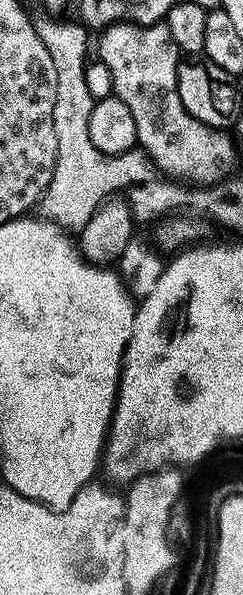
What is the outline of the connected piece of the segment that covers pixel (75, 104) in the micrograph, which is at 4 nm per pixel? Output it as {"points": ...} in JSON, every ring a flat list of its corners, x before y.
{"points":[[55,16,36,17,34,24,38,31,38,39,46,43,46,51,50,51,50,59,54,62,54,71,58,75,58,95,54,99,54,135,58,135,58,159,54,163,54,175,50,179,50,187,46,187,44,196,38,202,47,220,53,221,65,231,79,231,94,215,97,207,104,204,113,195,119,194,120,189,128,189,132,185,132,197,130,204,133,214,137,218,148,217,156,209,155,197,164,205,180,205,184,201,184,193,175,180,165,180,158,172,152,161,142,151,131,153,119,153,118,155,106,155,90,143,90,111,94,104,90,91,86,88,86,56,88,41,84,38,85,30,79,24,67,25,64,21,55,21]]}

